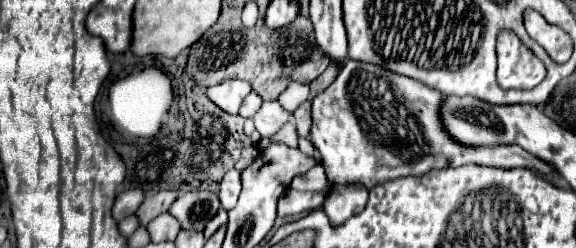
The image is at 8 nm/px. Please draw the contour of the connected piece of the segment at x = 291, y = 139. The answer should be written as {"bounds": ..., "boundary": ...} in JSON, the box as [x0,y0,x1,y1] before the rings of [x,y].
{"bounds":[258,120,298,150],"boundary":[[[292,120],[286,122],[274,136],[262,138],[262,140],[258,142],[258,150],[260,150],[260,148],[264,150],[264,148],[268,148],[268,144],[276,144],[276,142],[286,144],[286,146],[290,146],[290,148],[296,148],[296,146],[298,146],[298,134],[296,134],[296,128],[294,128]]]}

